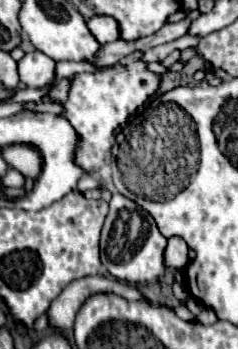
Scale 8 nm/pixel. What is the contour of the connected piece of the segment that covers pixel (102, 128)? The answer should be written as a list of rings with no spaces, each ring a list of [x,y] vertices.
[[[131,53],[117,65],[99,73],[81,73],[73,77],[69,99],[65,101],[65,117],[75,127],[81,143],[77,147],[77,163],[93,173],[103,165],[105,151],[111,149],[117,129],[121,129],[135,111],[155,97],[159,75],[147,71],[141,53]]]

